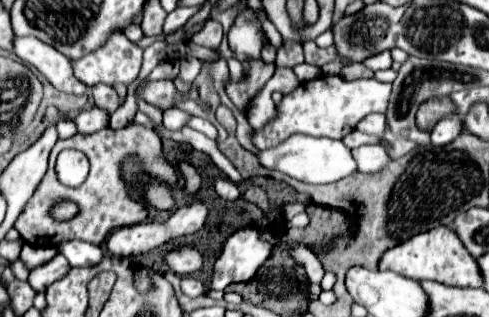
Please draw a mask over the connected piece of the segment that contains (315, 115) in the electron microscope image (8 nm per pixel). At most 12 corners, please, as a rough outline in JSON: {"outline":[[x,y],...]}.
{"outline":[[319,76],[283,94],[255,148],[295,132],[341,140],[391,84]]}

